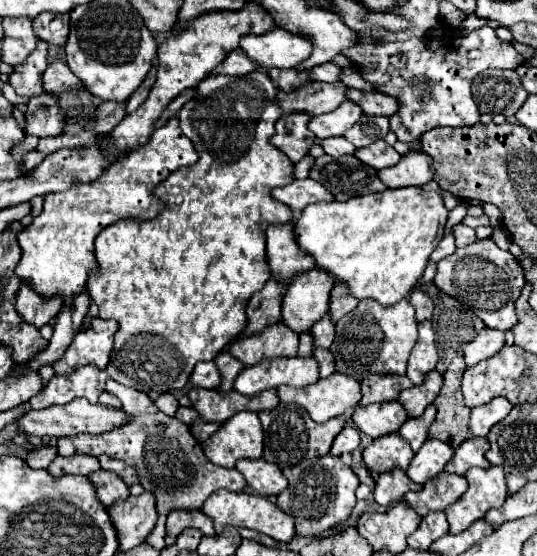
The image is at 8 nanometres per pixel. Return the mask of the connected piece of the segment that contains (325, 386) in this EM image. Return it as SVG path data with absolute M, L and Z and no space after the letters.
M334 372L330 378L320 378L312 386L304 386L304 390L280 386L278 396L284 404L298 404L306 408L314 422L328 422L330 418L354 408L360 402L362 392L356 378Z

